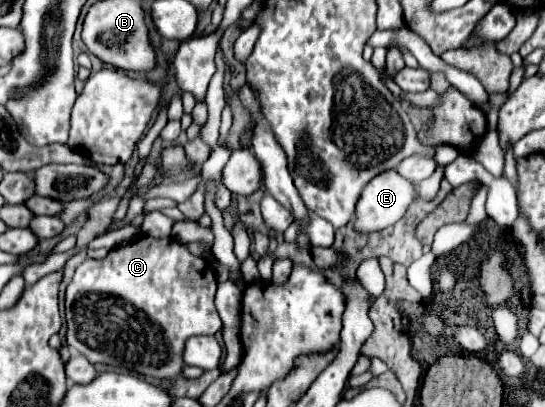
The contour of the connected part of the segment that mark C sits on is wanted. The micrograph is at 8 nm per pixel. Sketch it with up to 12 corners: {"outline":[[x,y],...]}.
{"outline":[[175,238],[87,258],[67,346],[173,380],[217,334],[217,278]]}

